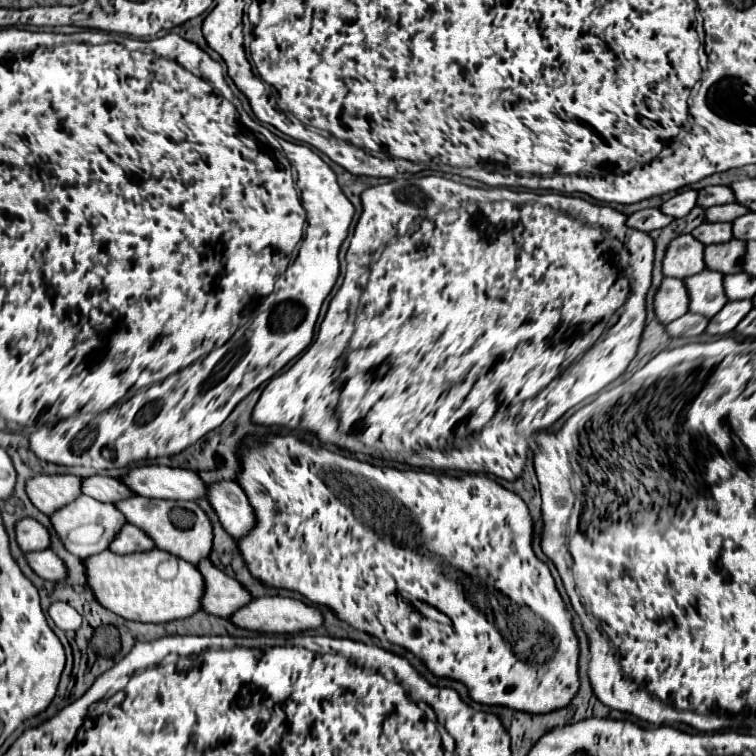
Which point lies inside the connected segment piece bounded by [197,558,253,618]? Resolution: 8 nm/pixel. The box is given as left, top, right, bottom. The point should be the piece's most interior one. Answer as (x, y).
(224, 595)

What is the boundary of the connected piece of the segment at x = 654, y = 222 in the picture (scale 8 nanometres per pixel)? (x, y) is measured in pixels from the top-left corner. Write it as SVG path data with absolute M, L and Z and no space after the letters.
M647 208L647 210L639 210L631 214L627 220L627 226L643 230L643 232L651 232L657 228L665 228L671 220L673 220L671 216L661 214L661 208Z

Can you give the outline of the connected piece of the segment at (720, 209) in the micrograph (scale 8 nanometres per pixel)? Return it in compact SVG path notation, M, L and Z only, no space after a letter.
M737 202L723 204L723 206L711 206L711 208L707 208L705 220L707 222L733 222L735 218L745 216L747 212L751 212L751 210L743 204L737 204Z

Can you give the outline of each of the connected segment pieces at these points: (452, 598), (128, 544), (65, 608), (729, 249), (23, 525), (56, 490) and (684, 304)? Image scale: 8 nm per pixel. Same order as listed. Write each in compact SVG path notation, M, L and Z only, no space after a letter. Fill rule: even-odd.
M269 436L265 440L265 444L257 444L253 438L245 438L245 442L241 444L241 462L243 462L241 474L239 474L237 482L249 494L249 502L253 502L253 508L257 510L257 526L245 538L239 540L239 546L241 546L241 554L251 570L251 574L257 580L261 580L265 586L295 590L295 592L303 594L305 598L309 598L311 602L333 608L335 614L341 620L349 622L353 628L367 632L379 640L387 640L387 642L405 646L415 656L419 656L433 674L455 678L455 680L461 680L463 684L467 684L469 694L475 702L501 704L501 706L509 706L509 708L531 712L531 714L551 712L551 710L557 710L557 708L569 704L569 700L573 698L573 694L579 688L579 676L577 676L579 646L577 646L577 638L575 638L573 628L571 628L571 614L565 610L565 604L555 588L555 580L553 580L547 564L541 562L533 554L533 548L531 548L533 522L531 522L531 516L529 516L525 502L517 494L499 486L491 478L479 476L479 474L449 478L445 474L437 476L437 474L429 474L429 472L411 472L411 470L399 472L395 468L375 468L367 462L345 458L345 456L333 454L325 448L311 448L309 444L297 440L295 436ZM401 592L407 592L419 600L425 600L431 606L435 606L437 610L441 610L443 614L447 614L451 618L451 624L453 624L453 630L449 630L451 634L449 632L441 634L441 630L437 630L437 622L419 614L413 608L413 604L401 596ZM499 594L505 596L503 604L499 604ZM509 600L515 602L517 606L521 606L519 610L529 610L529 612L537 614L555 632L553 638L557 638L557 650L553 650L553 654L549 654L549 658L545 658L545 662L541 662L541 666L529 666L529 662L525 662L525 658L517 658L517 654L513 654L513 650L509 650L509 642L505 642L505 638L501 638L501 634L497 634L497 630L493 630L493 626L489 626L489 618L505 618L505 610L509 612L509 604L505 604L505 602L509 602Z
M127 524L125 530L121 530L121 534L117 534L117 538L113 540L113 546L109 546L109 548L115 554L135 554L135 552L149 552L157 546L143 530L139 530L133 524Z
M65 602L51 604L49 616L55 622L55 626L61 628L61 630L65 630L65 632L81 628L81 614L75 608L71 608L69 604L65 604Z
M737 238L725 244L711 244L705 248L705 264L709 270L717 270L721 274L735 274L743 270L745 252L745 242Z
M23 518L21 522L17 522L17 542L23 552L47 550L51 546L49 530L33 518Z
M35 476L31 480L27 480L27 494L31 498L31 502L43 512L43 514L53 514L57 512L61 506L67 506L69 502L73 502L79 494L81 494L81 476Z
M665 278L655 294L655 312L659 322L669 324L689 310L689 292L679 278Z

